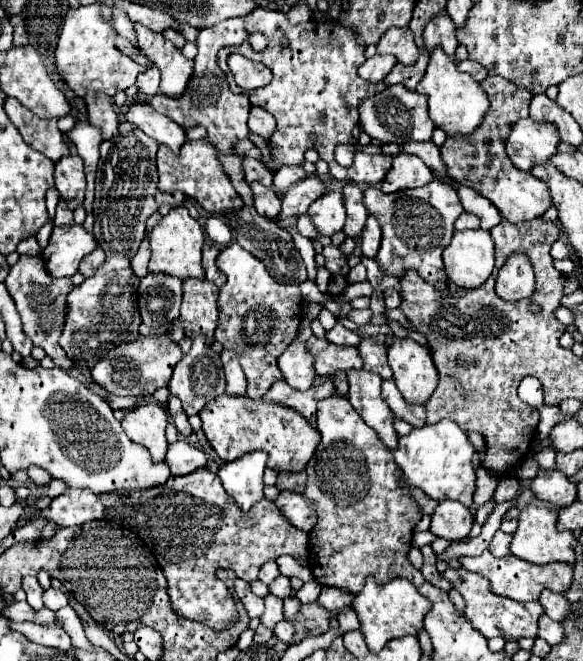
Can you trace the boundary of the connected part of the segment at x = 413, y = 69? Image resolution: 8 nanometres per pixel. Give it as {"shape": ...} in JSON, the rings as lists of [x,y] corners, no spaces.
{"shape":[[[420,47],[421,55],[419,55],[419,59],[417,59],[417,63],[415,65],[401,65],[401,63],[397,63],[395,67],[393,67],[393,71],[383,79],[387,85],[397,85],[397,83],[401,83],[403,87],[407,87],[407,89],[415,89],[417,87],[417,83],[421,81],[421,77],[423,77],[423,73],[425,73],[425,69],[427,69],[427,59],[429,59],[429,53],[425,51],[423,47]]]}

